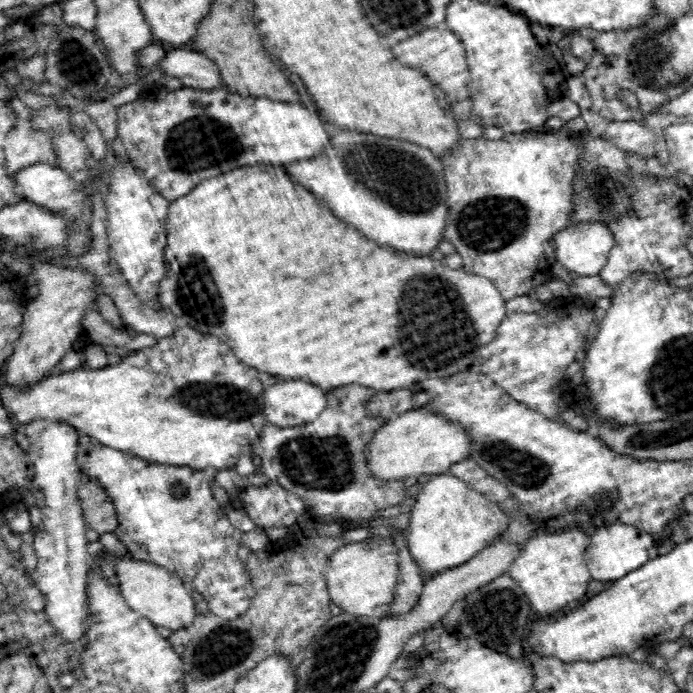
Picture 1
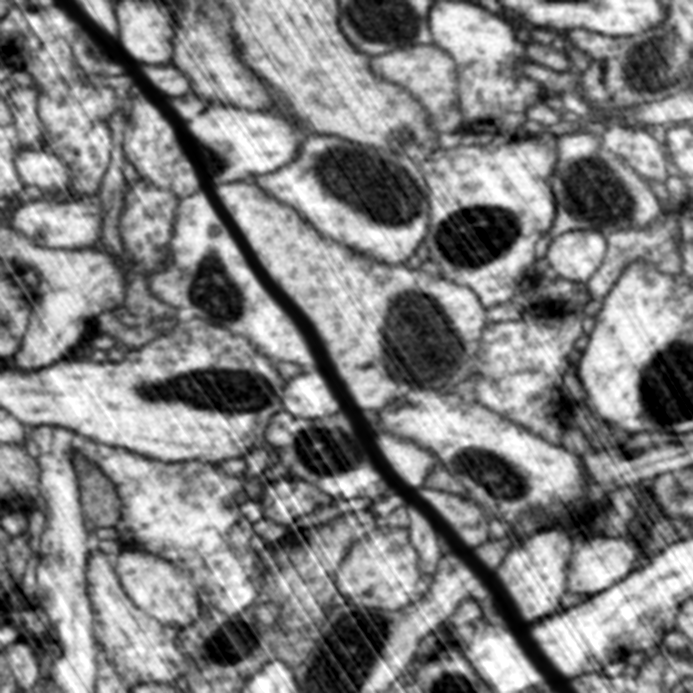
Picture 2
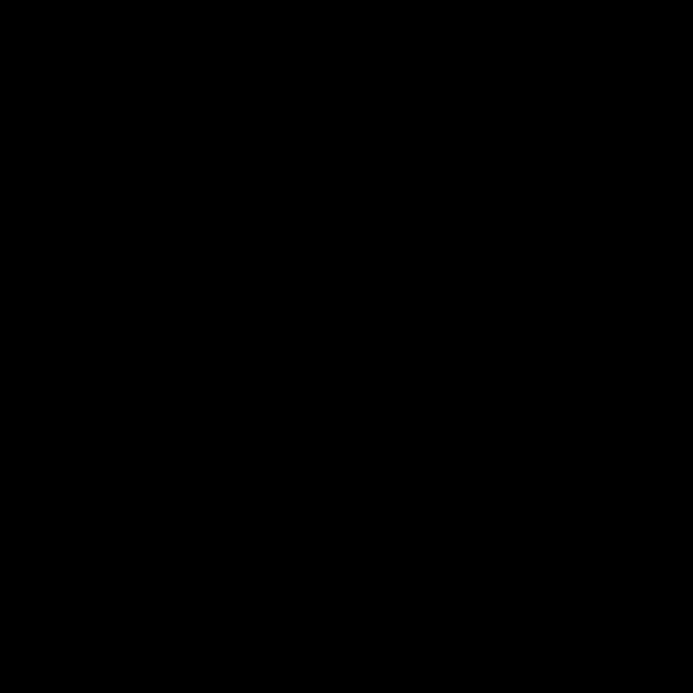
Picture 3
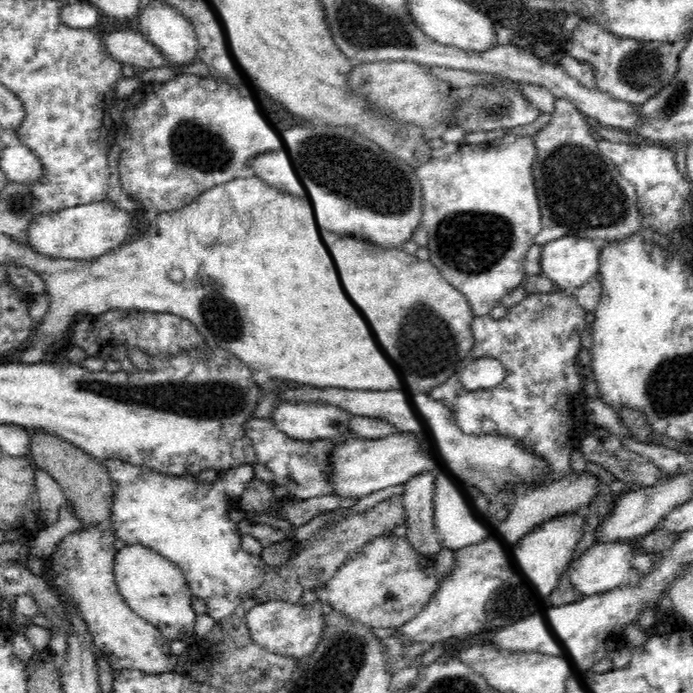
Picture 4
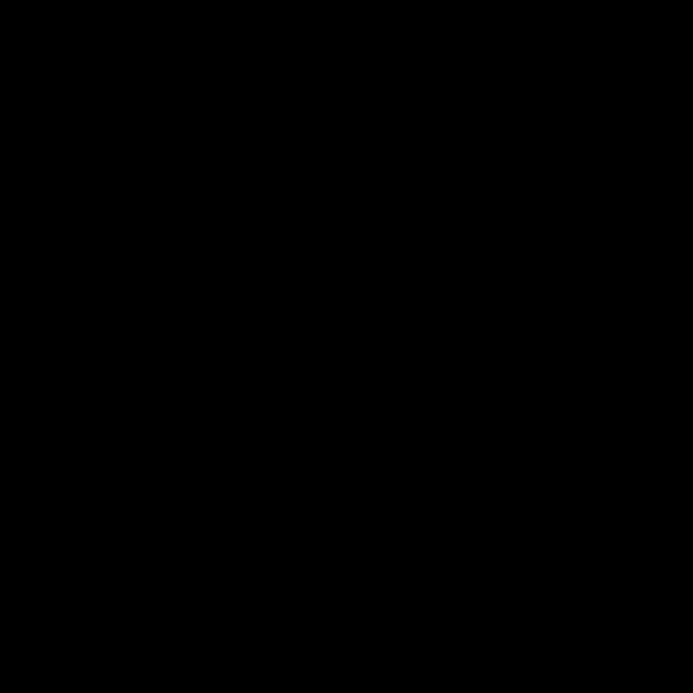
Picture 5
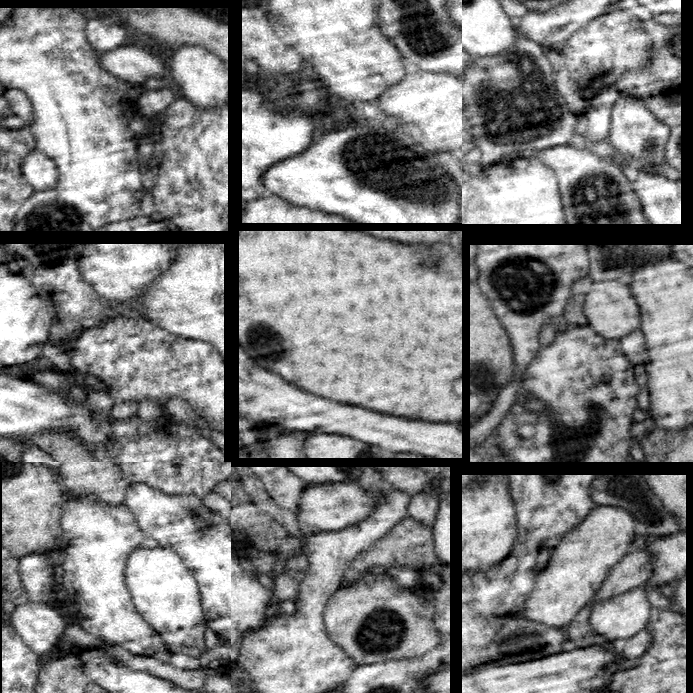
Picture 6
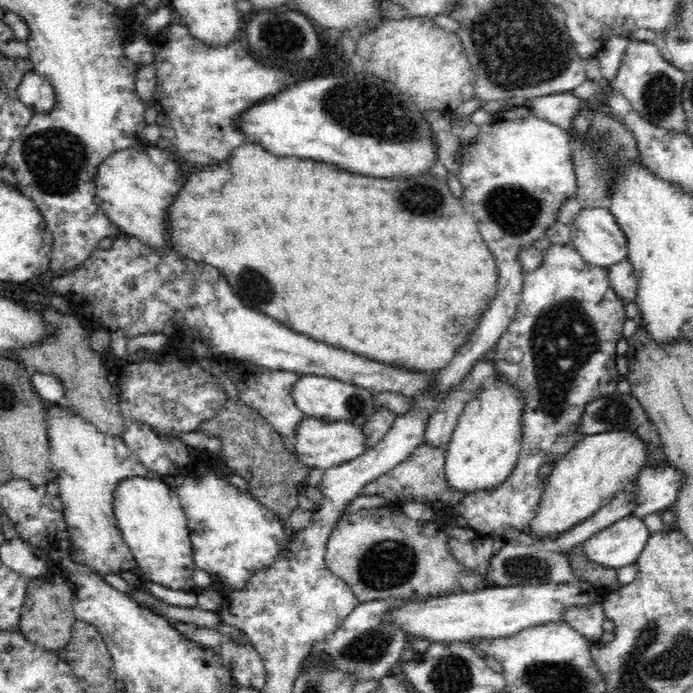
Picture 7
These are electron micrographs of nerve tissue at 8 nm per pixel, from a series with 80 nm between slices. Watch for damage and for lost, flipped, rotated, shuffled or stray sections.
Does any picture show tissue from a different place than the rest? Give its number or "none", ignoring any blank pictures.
none

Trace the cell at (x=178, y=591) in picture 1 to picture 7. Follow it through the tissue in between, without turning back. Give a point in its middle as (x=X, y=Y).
(x=151, y=520)

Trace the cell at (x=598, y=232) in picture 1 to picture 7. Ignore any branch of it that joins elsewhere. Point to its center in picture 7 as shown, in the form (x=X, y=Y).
(x=596, y=236)

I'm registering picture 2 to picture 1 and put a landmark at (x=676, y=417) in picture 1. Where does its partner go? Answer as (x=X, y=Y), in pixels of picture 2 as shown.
(x=666, y=424)

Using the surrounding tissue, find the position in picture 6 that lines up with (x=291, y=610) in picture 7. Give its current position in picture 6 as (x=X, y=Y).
(x=284, y=680)

